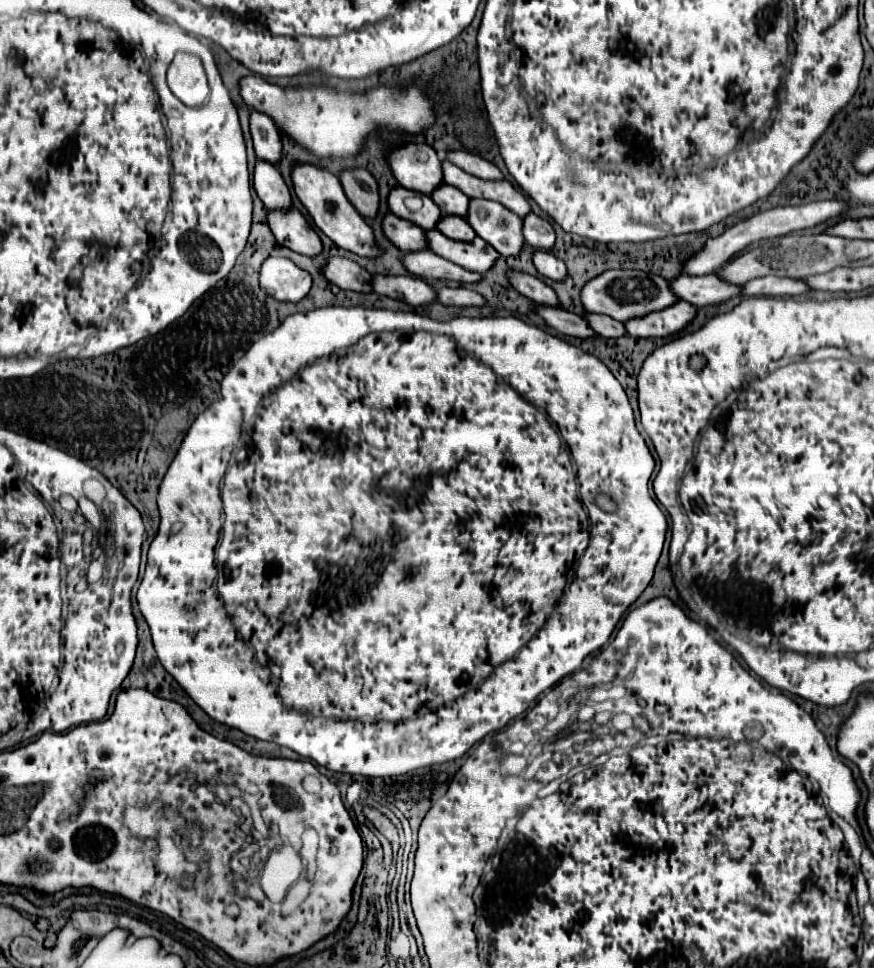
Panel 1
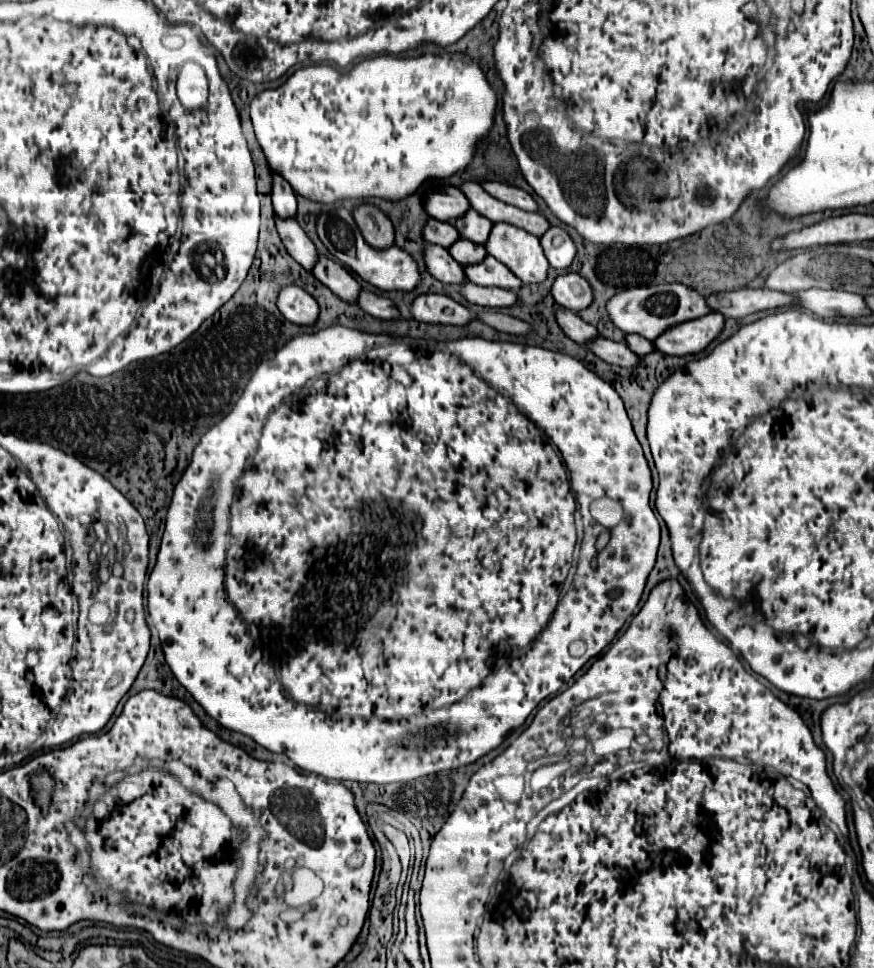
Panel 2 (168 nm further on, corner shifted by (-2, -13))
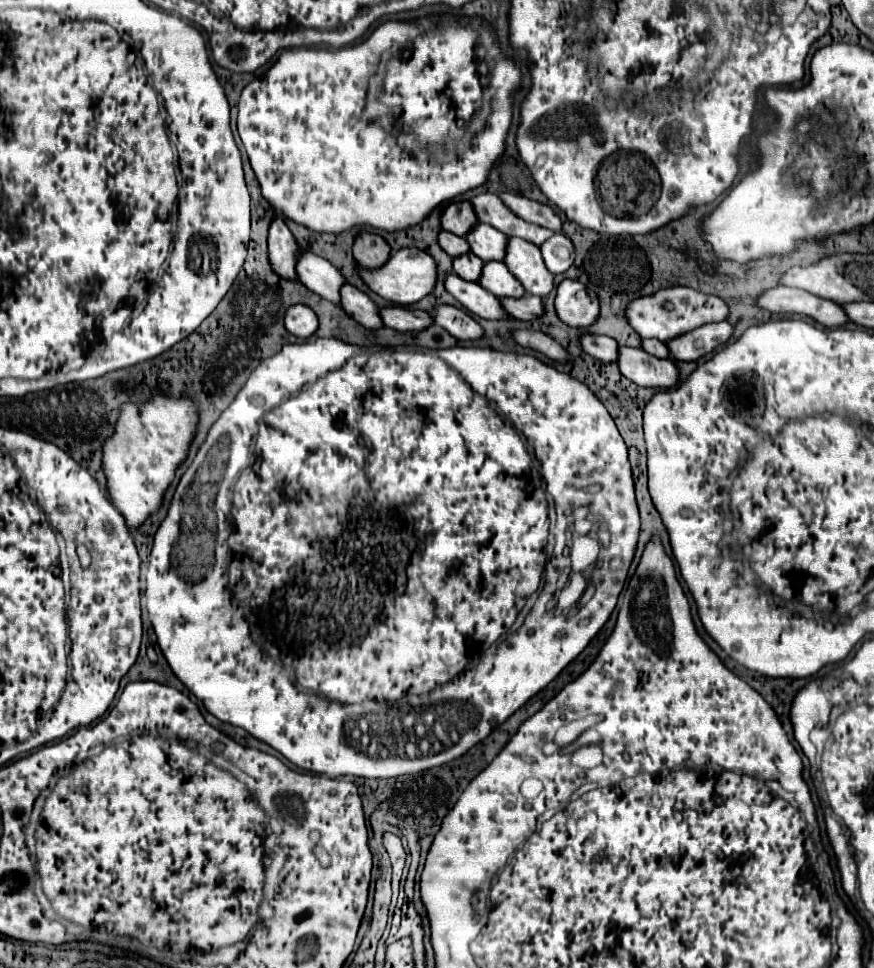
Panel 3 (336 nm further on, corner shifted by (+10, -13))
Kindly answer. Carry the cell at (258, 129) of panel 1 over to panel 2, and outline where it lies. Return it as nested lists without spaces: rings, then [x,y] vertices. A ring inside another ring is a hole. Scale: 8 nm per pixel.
[[[273,174],[273,208],[279,218],[295,218],[297,216],[297,198],[289,182],[281,180]]]

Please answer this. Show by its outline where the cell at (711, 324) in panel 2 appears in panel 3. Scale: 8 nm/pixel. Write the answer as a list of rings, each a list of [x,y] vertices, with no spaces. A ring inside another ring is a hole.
[[[721,320],[721,322],[701,326],[697,330],[685,332],[677,338],[671,338],[665,342],[665,346],[669,348],[671,358],[689,362],[689,360],[697,360],[697,358],[709,354],[719,344],[725,344],[727,338],[731,336],[731,332],[733,332],[733,328],[729,326],[729,322]]]

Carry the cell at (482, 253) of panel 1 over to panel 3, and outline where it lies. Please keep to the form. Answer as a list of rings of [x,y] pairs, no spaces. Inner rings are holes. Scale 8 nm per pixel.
[[[485,262],[479,284],[497,298],[521,298],[525,294],[521,282],[517,282],[517,278],[513,278],[509,270],[505,270],[503,262]]]

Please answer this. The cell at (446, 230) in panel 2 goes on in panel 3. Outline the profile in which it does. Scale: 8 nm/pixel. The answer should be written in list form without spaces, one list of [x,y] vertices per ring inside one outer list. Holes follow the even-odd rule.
[[[439,230],[437,240],[439,240],[439,246],[441,246],[449,256],[453,256],[453,258],[469,252],[469,244],[465,244],[465,238],[455,236],[455,234],[449,234],[447,230]]]

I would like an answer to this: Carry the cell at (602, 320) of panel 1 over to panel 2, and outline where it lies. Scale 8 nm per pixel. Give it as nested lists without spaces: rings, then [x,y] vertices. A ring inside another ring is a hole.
[[[627,334],[627,344],[629,344],[629,348],[631,348],[635,354],[639,354],[639,356],[645,356],[645,354],[655,352],[653,342],[647,340],[647,338],[641,338],[641,336],[637,336],[637,334]]]

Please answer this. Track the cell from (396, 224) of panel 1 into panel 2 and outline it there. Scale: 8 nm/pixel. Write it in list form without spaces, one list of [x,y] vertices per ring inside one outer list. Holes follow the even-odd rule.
[[[435,244],[427,246],[425,264],[427,264],[427,270],[437,280],[441,280],[443,284],[461,286],[461,282],[467,280],[467,276],[463,272],[463,266],[457,260],[453,260],[451,254],[445,248],[441,248],[441,246],[435,246]]]

